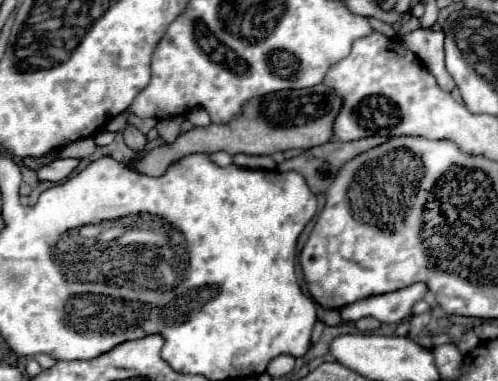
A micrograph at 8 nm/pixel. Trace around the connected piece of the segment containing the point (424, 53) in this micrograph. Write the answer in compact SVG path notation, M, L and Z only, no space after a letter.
M415 30L403 36L407 46L421 58L421 62L427 66L427 70L435 76L437 84L451 92L455 88L455 82L451 74L445 68L445 54L443 54L443 32L433 30Z

